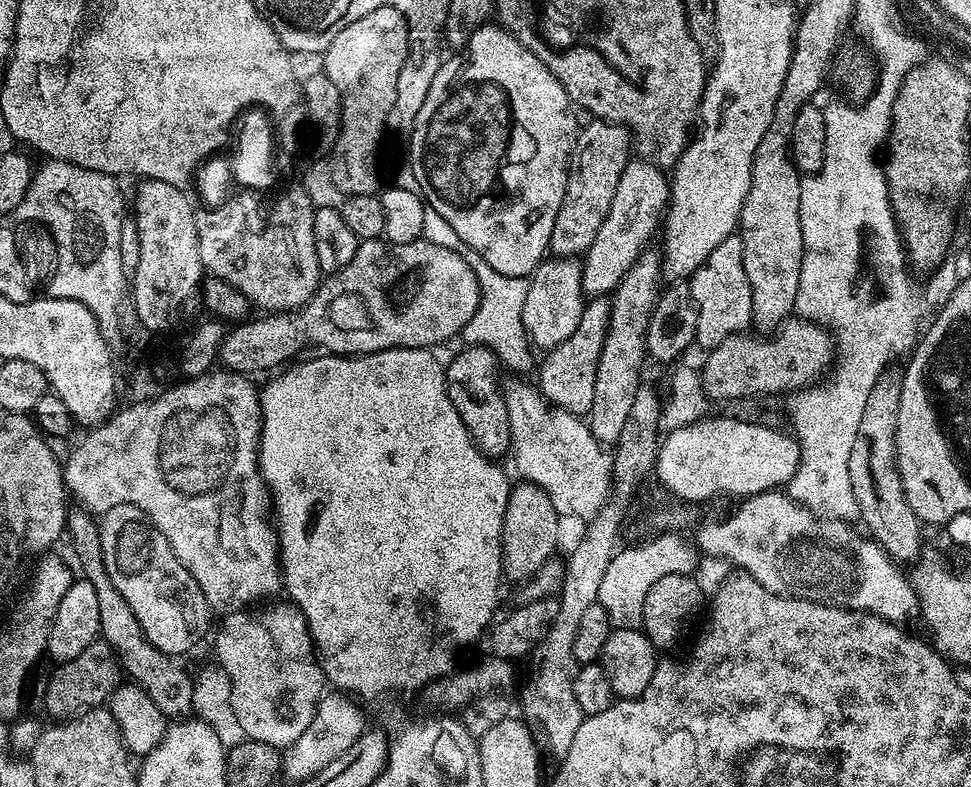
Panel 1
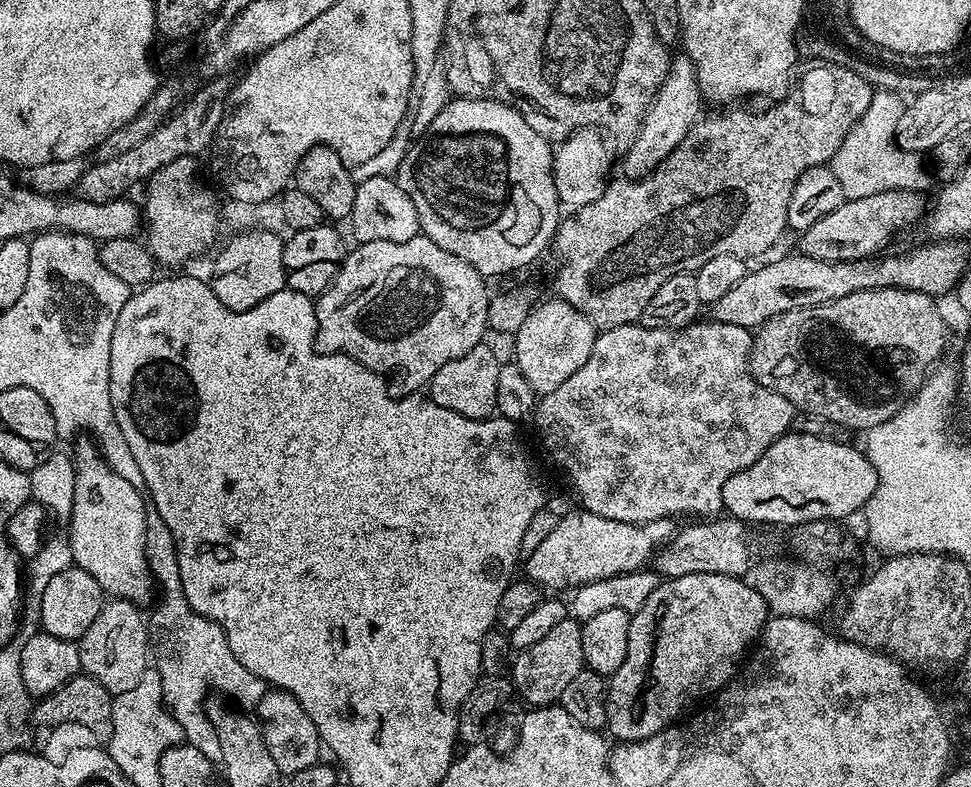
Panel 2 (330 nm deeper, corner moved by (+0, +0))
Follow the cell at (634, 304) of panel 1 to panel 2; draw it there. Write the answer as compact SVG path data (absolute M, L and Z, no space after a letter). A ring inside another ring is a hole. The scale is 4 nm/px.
M686 54L671 57L668 73L662 86L656 92L652 104L646 110L644 121L627 152L623 153L623 175L629 180L643 180L661 167L664 159L684 140L685 134L701 119L700 104L702 97L696 81L696 71L692 60Z

